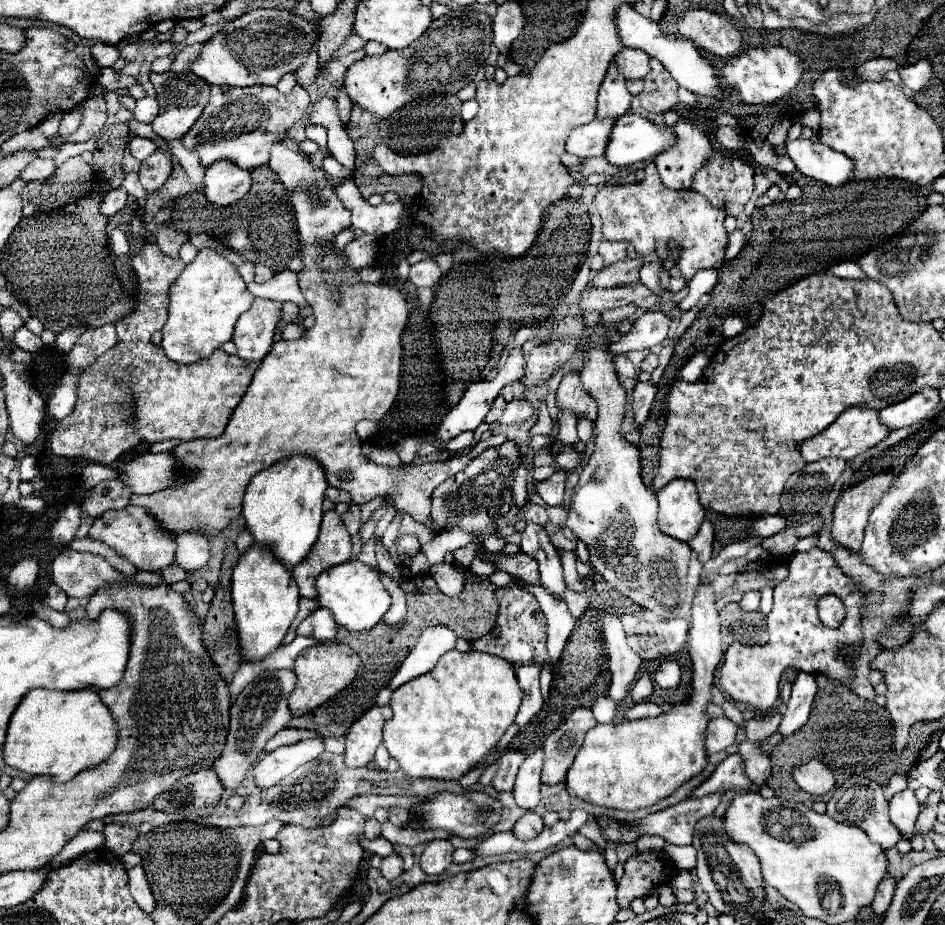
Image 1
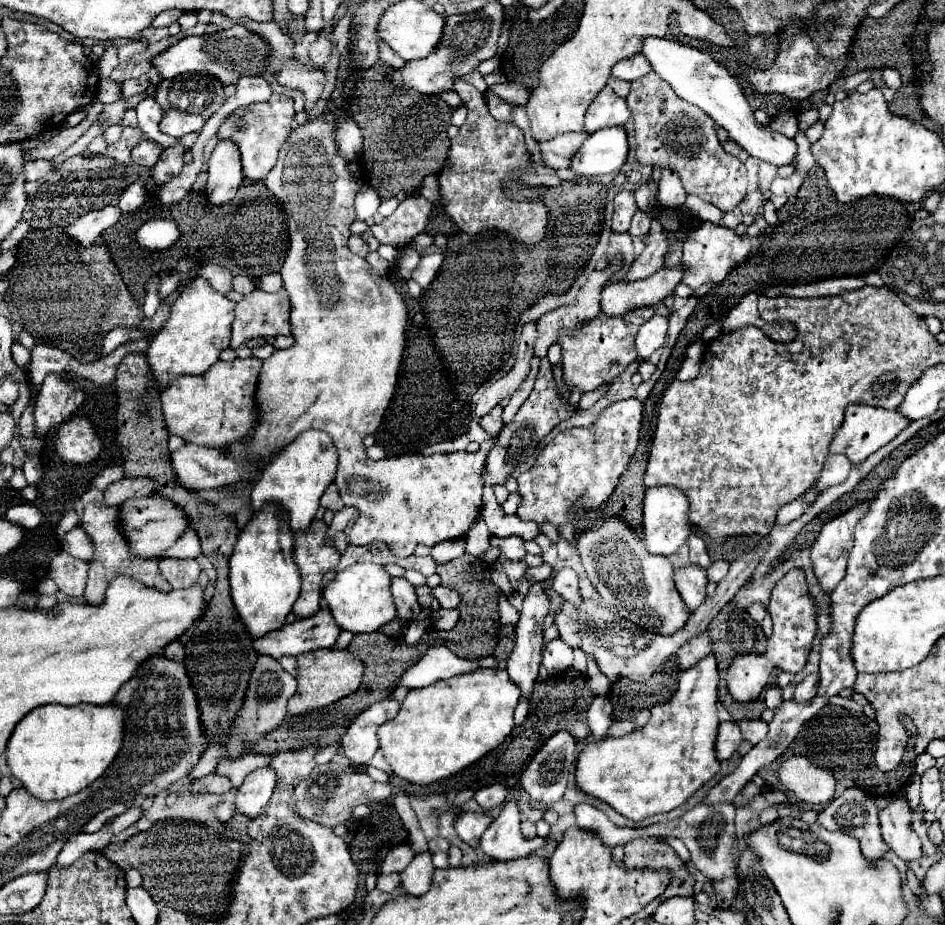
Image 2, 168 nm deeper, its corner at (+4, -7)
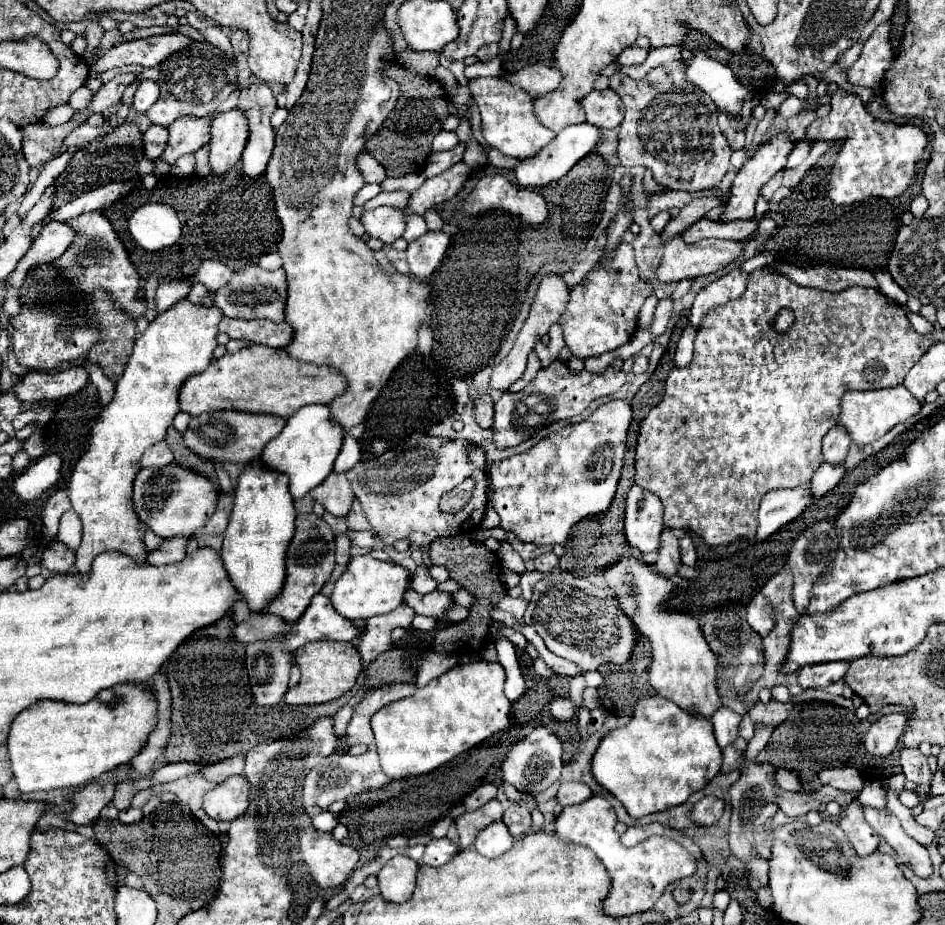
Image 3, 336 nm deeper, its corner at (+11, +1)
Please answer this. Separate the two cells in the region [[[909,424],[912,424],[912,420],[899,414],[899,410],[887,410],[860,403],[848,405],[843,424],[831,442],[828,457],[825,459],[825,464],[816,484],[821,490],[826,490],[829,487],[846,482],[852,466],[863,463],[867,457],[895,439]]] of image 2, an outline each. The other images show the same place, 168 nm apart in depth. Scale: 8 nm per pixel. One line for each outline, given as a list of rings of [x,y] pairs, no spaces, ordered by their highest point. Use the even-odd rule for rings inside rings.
[[[860,403],[848,405],[845,410],[843,424],[836,432],[836,436],[829,447],[829,454],[842,453],[842,455],[846,455],[852,466],[863,463],[867,457],[895,439],[909,424],[912,424],[912,420],[899,414],[899,410],[887,410],[882,407]]]
[[[830,453],[825,459],[825,464],[816,484],[821,490],[826,490],[829,487],[846,482],[851,468],[852,463],[846,455]]]

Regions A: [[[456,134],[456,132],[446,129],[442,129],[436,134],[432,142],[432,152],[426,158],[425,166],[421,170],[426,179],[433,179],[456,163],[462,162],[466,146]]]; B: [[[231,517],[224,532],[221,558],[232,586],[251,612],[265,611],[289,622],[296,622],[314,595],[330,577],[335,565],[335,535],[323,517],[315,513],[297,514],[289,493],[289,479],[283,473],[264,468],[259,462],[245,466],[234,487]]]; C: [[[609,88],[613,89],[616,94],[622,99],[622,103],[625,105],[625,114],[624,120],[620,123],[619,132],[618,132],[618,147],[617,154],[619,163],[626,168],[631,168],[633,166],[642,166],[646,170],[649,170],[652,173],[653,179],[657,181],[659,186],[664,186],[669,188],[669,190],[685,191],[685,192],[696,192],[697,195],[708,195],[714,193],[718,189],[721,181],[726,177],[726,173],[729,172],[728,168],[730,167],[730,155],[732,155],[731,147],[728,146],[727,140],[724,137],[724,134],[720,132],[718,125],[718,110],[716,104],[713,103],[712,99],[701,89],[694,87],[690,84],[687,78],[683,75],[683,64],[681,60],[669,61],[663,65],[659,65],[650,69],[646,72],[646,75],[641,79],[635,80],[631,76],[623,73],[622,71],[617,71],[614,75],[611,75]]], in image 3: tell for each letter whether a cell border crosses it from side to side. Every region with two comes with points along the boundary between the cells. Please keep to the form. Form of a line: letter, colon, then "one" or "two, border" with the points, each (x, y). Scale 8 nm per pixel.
A: two, border (460, 142), (448, 150), (432, 152)
B: two, border (297, 514), (294, 520), (294, 533), (288, 543), (284, 559), (283, 588), (265, 610)
C: one

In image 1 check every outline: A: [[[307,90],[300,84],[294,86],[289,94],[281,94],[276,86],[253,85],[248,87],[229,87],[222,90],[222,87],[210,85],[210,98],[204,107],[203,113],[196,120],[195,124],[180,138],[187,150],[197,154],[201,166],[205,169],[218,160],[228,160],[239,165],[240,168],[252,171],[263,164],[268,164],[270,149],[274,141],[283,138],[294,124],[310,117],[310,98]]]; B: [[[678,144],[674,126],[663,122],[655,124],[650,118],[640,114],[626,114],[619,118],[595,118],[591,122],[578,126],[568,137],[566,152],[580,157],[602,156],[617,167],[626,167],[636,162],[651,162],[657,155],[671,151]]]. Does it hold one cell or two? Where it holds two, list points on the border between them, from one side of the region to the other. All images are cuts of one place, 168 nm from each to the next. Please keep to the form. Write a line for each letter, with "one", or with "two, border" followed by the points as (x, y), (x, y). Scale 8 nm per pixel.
A: one
B: two, border (616, 119), (614, 127), (610, 131), (604, 157)

